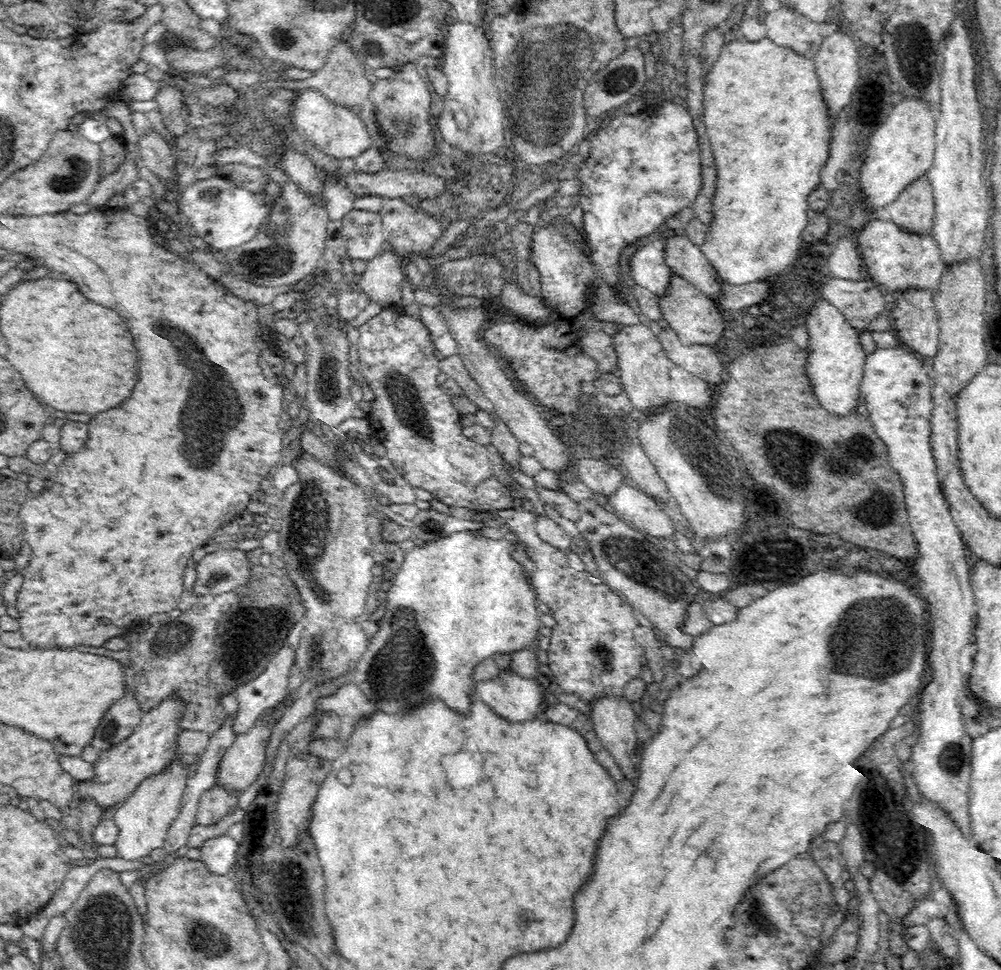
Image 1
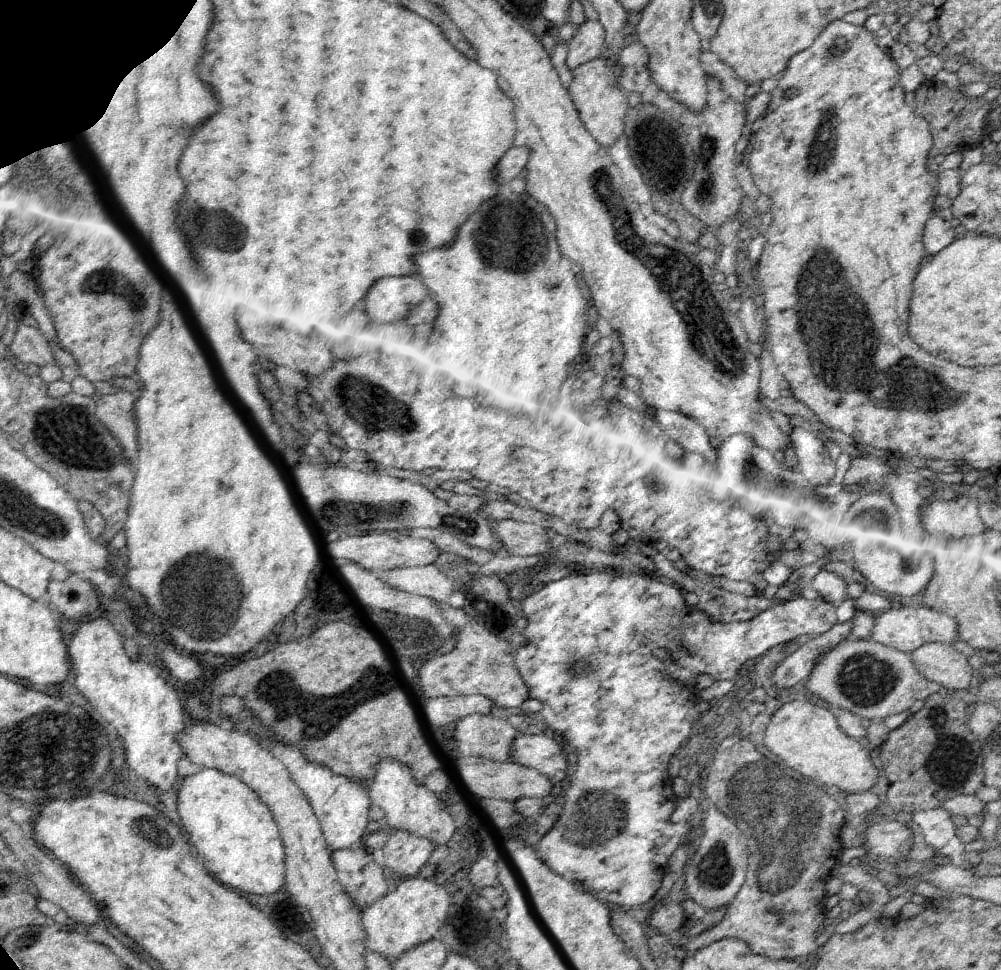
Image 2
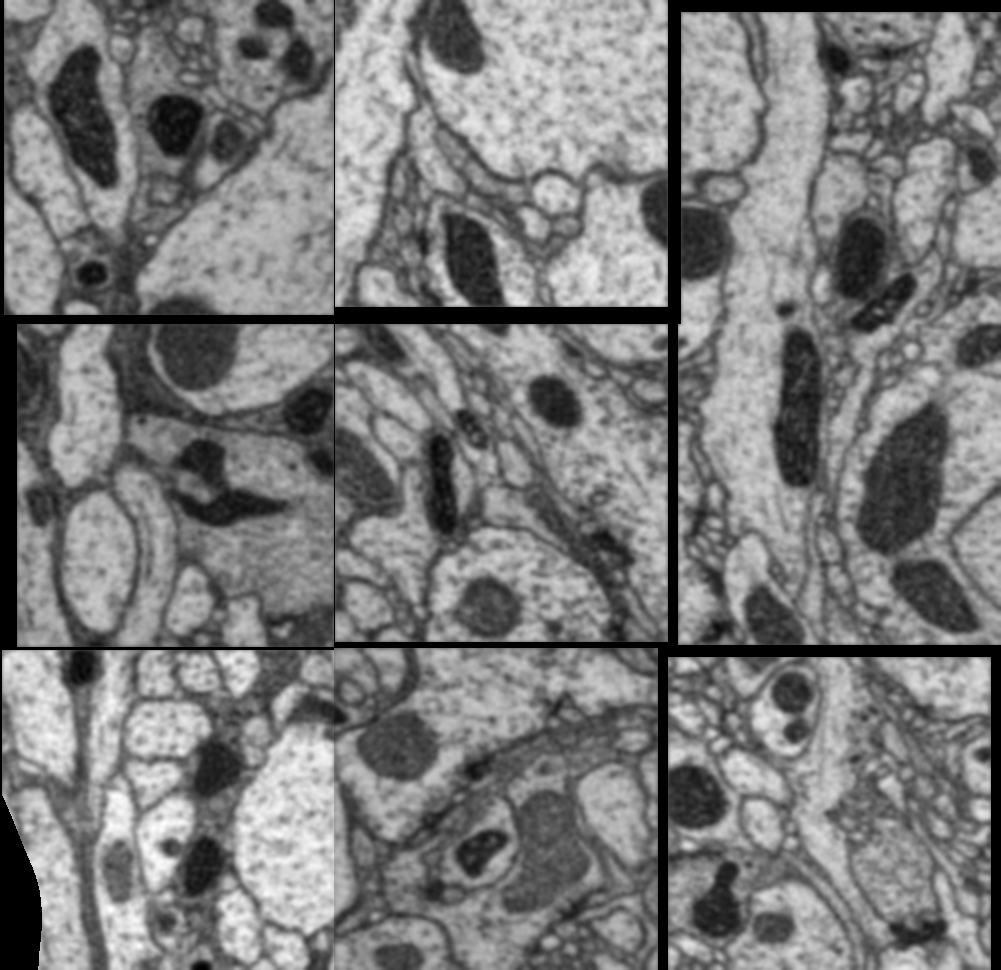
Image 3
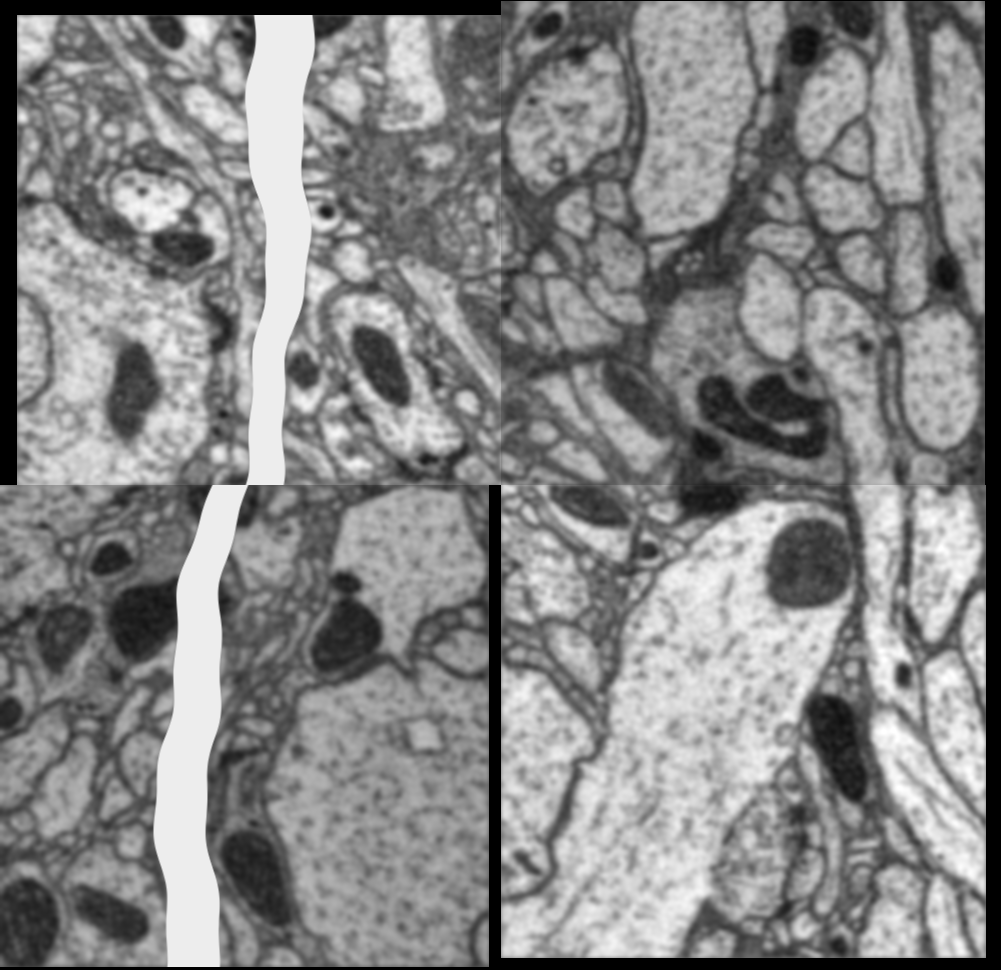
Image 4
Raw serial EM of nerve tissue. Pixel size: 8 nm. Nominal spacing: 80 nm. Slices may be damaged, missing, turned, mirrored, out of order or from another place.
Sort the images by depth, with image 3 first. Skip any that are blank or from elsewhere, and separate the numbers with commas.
3, 2, 1, 4

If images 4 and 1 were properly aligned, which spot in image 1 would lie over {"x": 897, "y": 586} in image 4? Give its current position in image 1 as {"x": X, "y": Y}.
{"x": 964, "y": 674}

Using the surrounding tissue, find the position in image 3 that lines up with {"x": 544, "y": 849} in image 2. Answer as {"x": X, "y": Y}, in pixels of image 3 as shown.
{"x": 340, "y": 743}

